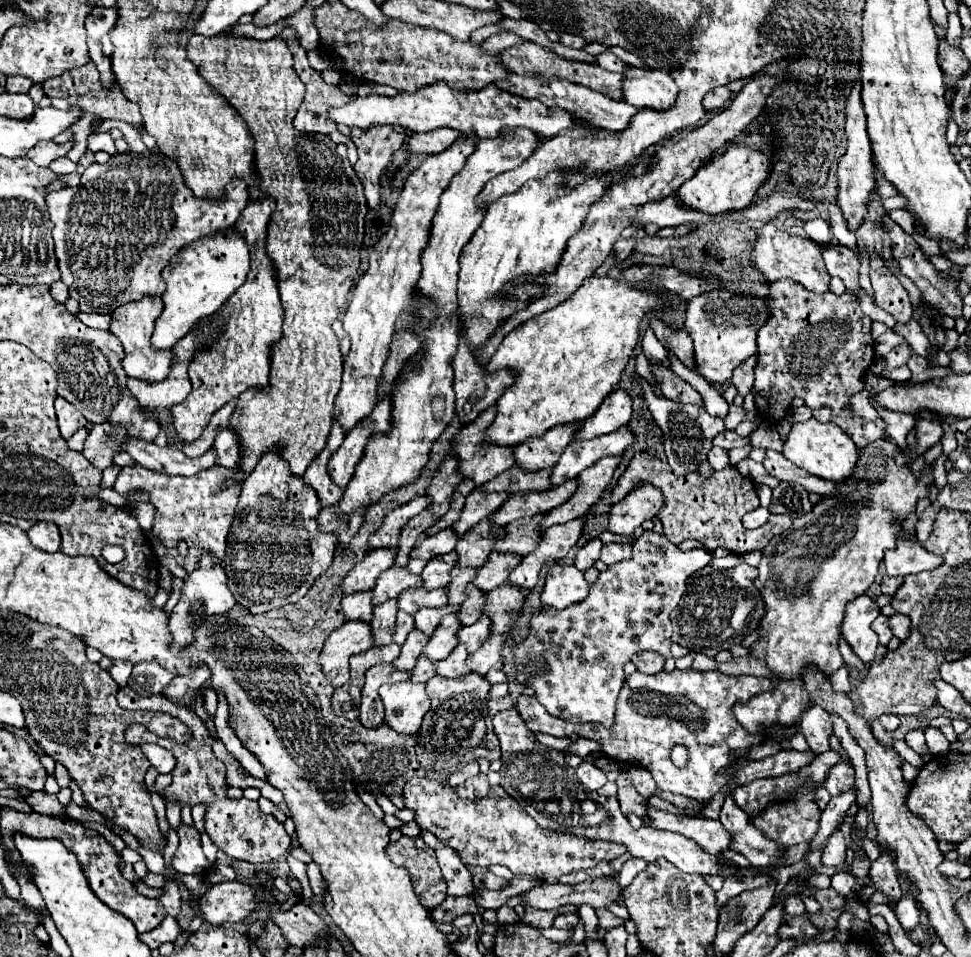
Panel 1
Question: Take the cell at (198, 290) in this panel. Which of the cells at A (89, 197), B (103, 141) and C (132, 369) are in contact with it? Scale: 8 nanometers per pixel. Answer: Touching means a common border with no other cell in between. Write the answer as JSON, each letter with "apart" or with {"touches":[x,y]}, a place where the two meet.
{"A":{"touches":[181,249]},"B":"apart","C":{"touches":[154,328]}}

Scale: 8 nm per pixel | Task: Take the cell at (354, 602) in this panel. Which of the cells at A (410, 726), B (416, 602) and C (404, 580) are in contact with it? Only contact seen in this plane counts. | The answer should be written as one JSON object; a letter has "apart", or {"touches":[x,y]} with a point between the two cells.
{"A":"apart","B":"apart","C":{"touches":[373,598]}}

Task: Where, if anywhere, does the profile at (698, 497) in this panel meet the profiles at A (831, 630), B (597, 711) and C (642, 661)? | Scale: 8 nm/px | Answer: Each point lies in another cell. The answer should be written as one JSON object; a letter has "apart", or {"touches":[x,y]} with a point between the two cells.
{"A":{"touches":[780,534]},"B":{"touches":[670,540]},"C":"apart"}

